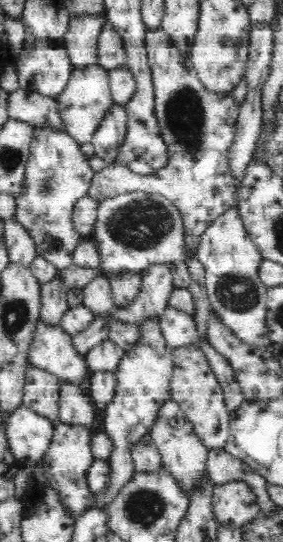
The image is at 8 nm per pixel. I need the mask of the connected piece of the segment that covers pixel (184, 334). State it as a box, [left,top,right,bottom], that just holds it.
[159,306,198,349]

